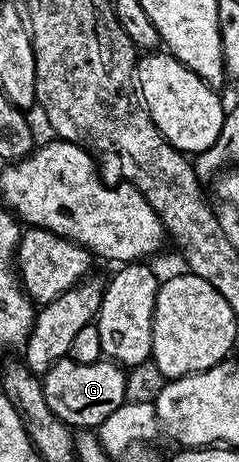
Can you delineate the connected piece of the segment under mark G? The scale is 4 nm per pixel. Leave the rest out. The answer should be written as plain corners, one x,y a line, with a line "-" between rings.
66,356
59,358
42,375
45,401
49,412
72,428
98,428
117,408
121,408
126,398
128,371
119,363
110,360
97,362
77,362

